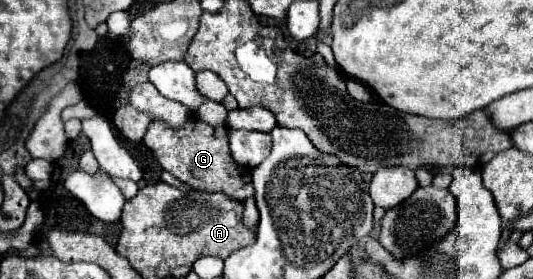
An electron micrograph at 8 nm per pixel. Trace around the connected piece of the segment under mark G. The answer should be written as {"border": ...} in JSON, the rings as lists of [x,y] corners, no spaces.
{"border":[[[191,115],[183,129],[169,129],[169,125],[165,125],[163,121],[153,121],[143,137],[143,143],[155,153],[159,165],[165,171],[169,171],[173,177],[197,191],[223,191],[225,195],[237,201],[253,197],[251,169],[237,165],[237,161],[233,161],[225,125],[213,127],[201,121],[197,115]]]}

